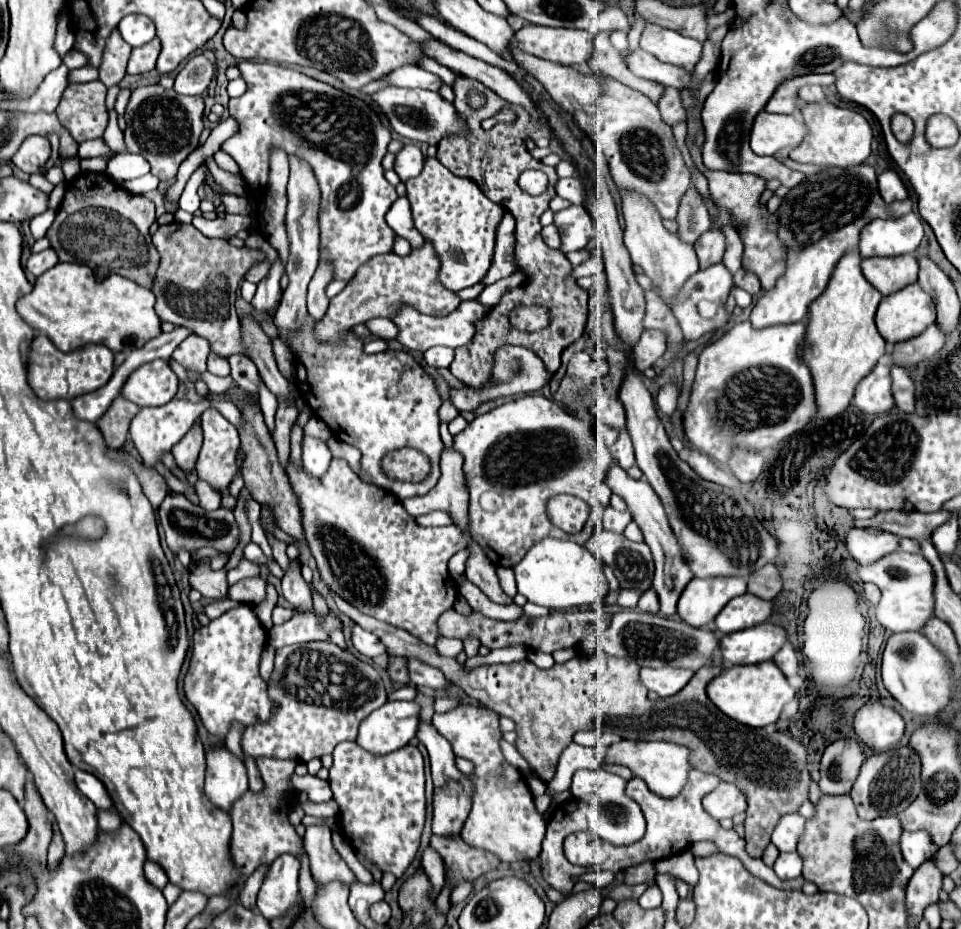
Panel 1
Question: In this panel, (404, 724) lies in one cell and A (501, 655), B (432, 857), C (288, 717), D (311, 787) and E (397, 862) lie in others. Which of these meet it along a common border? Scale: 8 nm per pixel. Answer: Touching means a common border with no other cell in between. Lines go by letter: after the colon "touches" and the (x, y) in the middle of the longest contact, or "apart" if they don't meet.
A: apart
B: apart
C: touches (367, 716)
D: apart
E: touches (379, 755)

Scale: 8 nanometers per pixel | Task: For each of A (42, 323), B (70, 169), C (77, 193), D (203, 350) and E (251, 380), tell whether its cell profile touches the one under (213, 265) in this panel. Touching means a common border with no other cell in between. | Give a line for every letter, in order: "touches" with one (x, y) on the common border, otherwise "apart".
A: touches (154, 305)
B: apart
C: touches (158, 261)
D: touches (204, 338)
E: touches (236, 353)

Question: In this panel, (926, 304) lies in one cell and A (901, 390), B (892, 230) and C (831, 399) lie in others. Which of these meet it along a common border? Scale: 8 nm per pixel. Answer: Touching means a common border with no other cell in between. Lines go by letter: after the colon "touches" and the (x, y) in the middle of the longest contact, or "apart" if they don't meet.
A: apart
B: apart
C: touches (877, 326)

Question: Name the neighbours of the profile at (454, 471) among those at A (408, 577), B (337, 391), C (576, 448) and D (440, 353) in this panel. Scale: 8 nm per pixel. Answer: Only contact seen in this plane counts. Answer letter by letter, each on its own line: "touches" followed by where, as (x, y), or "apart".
A: touches (407, 510)
B: touches (434, 485)
C: touches (466, 485)
D: apart

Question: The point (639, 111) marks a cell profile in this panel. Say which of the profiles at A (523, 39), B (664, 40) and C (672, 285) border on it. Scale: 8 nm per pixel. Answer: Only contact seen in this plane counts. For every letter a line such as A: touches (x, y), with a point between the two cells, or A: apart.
A: touches (543, 59)
B: apart
C: touches (644, 196)

